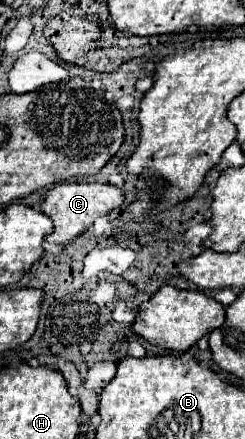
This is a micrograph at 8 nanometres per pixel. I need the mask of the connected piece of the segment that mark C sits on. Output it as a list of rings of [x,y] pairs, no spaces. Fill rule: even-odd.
[[[65,182],[53,186],[43,204],[41,210],[53,220],[53,232],[47,236],[49,242],[55,244],[69,244],[75,240],[89,224],[93,224],[97,218],[109,214],[111,210],[119,208],[123,204],[123,192],[111,184],[97,184],[97,182]]]

